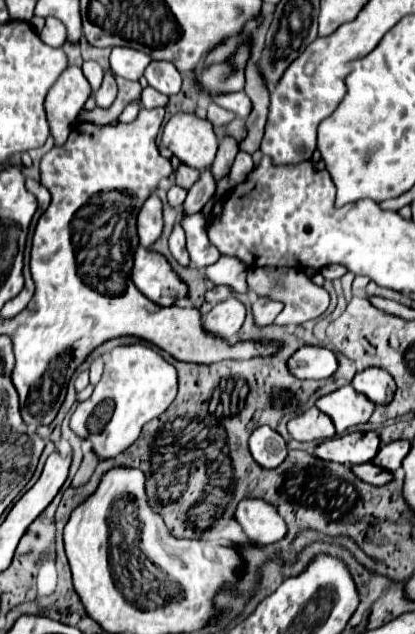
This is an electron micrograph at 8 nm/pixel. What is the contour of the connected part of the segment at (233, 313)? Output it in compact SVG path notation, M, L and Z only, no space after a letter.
M229 297L221 303L217 303L203 319L203 325L209 333L217 335L217 337L233 337L239 333L243 321L245 321L245 305L235 299L235 297Z

